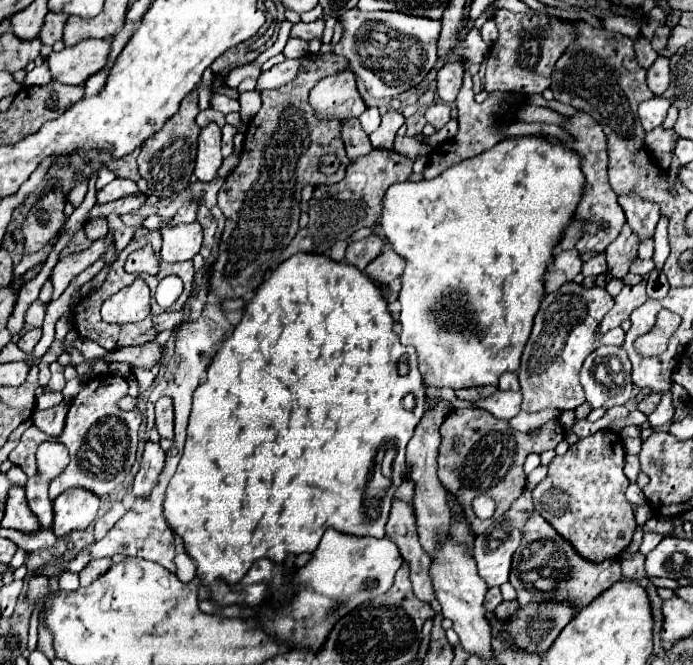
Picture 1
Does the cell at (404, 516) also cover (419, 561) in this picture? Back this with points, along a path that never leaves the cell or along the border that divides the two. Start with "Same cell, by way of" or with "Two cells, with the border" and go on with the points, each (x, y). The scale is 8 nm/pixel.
Same cell, by way of (410, 531)

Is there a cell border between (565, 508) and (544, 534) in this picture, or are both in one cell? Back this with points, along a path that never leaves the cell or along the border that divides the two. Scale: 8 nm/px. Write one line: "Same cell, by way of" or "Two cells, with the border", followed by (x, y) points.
Two cells, with the border (533, 510), (537, 511), (559, 533), (559, 536), (569, 541), (571, 548), (574, 548), (575, 552), (579, 555)

